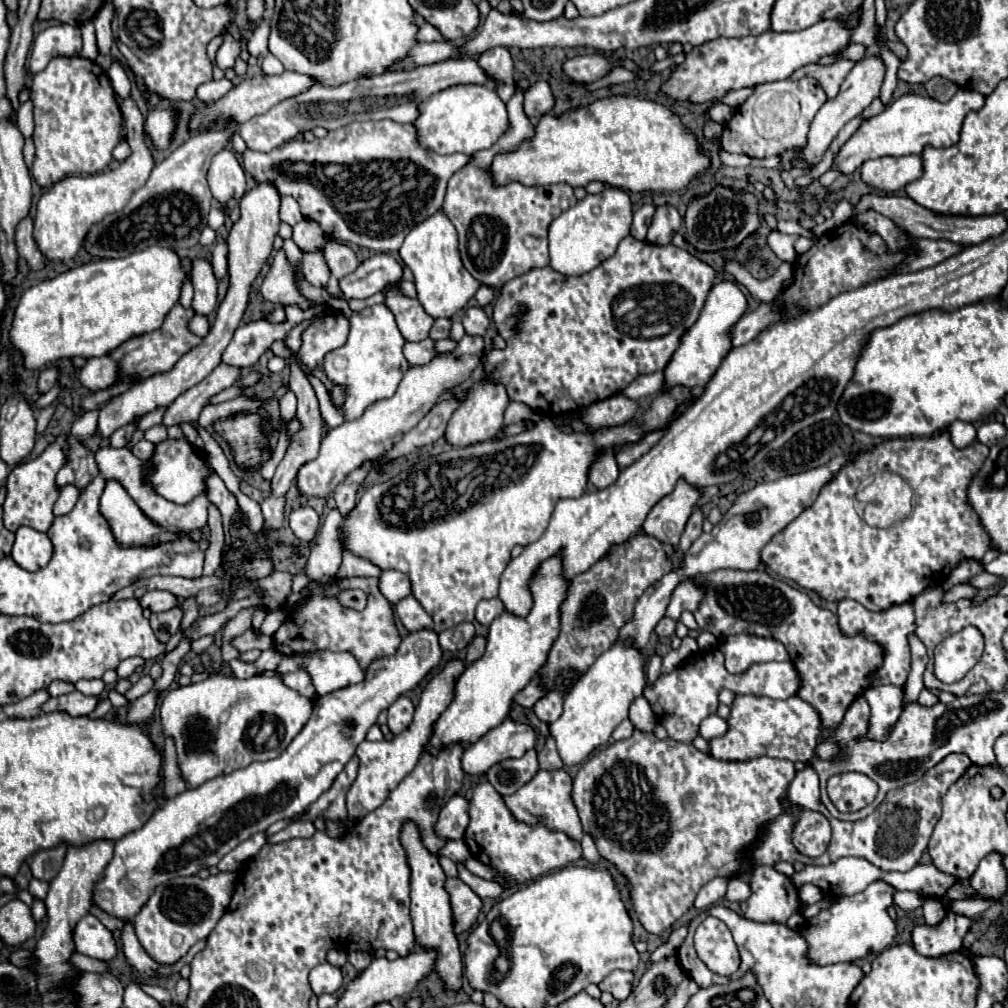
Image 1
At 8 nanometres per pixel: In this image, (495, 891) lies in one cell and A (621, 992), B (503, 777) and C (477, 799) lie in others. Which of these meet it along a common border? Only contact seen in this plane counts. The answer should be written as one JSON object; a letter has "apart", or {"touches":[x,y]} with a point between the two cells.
{"A":"apart","B":"apart","C":{"touches":[499,884]}}

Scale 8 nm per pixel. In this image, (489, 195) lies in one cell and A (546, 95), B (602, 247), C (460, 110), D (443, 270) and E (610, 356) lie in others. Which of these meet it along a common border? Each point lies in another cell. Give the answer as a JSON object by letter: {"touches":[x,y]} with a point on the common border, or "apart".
{"A":{"touches":[523,106]},"B":{"touches":[548,228]},"C":{"touches":[501,135]},"D":{"touches":[458,247]},"E":{"touches":[522,274]}}

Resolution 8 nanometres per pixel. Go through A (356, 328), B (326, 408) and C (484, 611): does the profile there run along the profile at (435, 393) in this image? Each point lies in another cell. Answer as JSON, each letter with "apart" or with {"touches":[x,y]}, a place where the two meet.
{"A":{"touches":[381,399]},"B":{"touches":[337,426]},"C":"apart"}

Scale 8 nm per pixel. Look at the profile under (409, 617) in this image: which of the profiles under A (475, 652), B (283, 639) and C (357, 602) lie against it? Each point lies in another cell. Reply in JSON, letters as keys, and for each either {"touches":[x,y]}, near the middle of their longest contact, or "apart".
{"A":"apart","B":{"touches":[394,613]},"C":"apart"}

